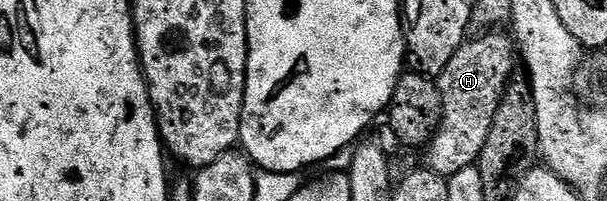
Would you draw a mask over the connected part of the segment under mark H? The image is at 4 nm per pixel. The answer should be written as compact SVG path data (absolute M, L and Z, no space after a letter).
M488 31L476 36L480 37L465 40L460 49L454 51L454 59L446 63L446 71L438 78L444 116L440 118L440 128L426 146L426 165L445 179L479 162L504 88L513 80L512 68L518 65L517 50L507 32Z

